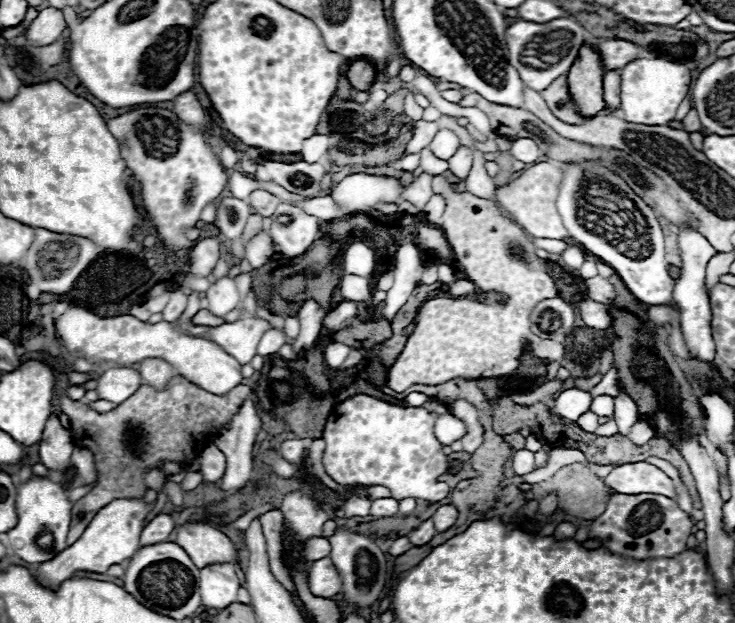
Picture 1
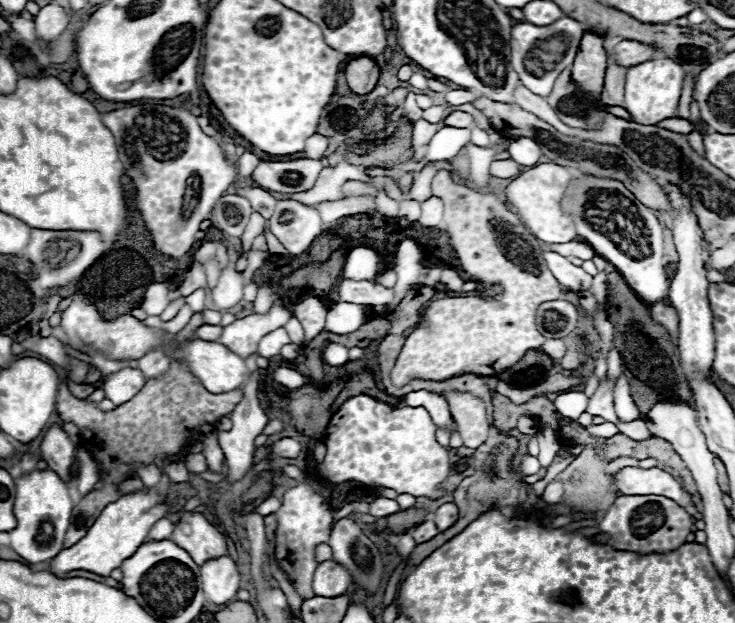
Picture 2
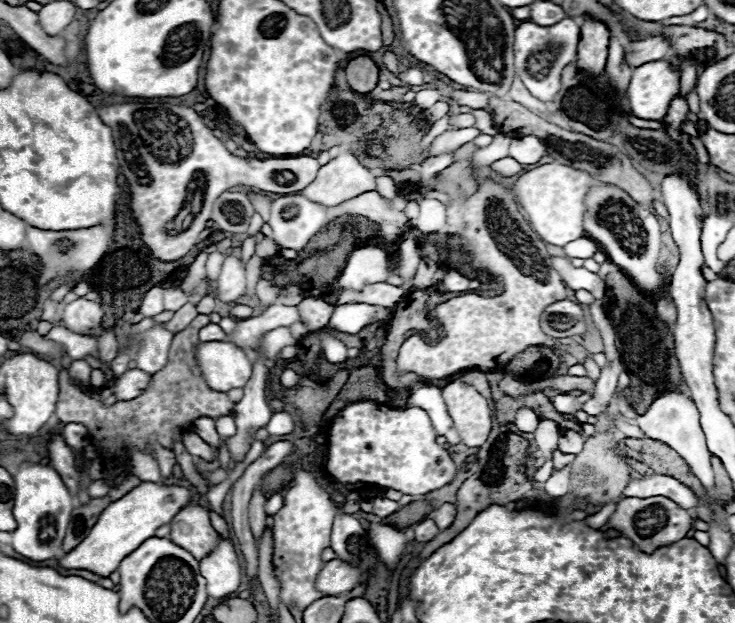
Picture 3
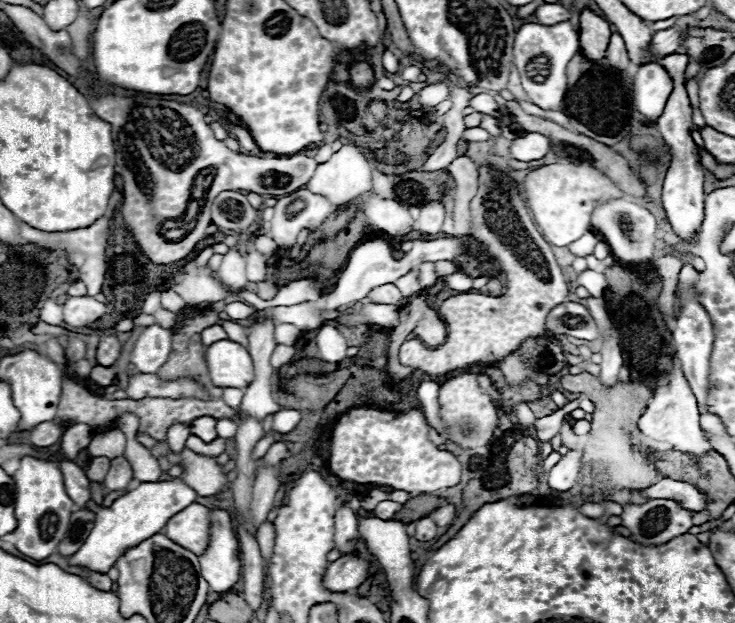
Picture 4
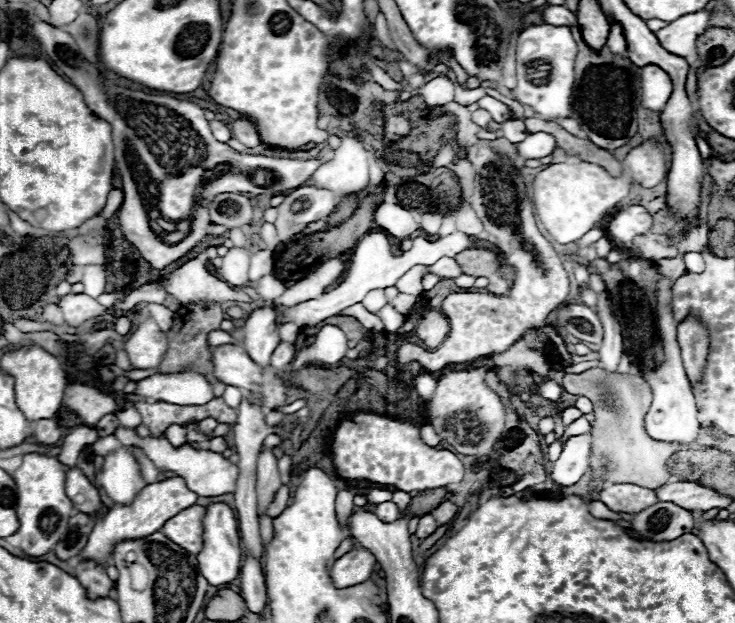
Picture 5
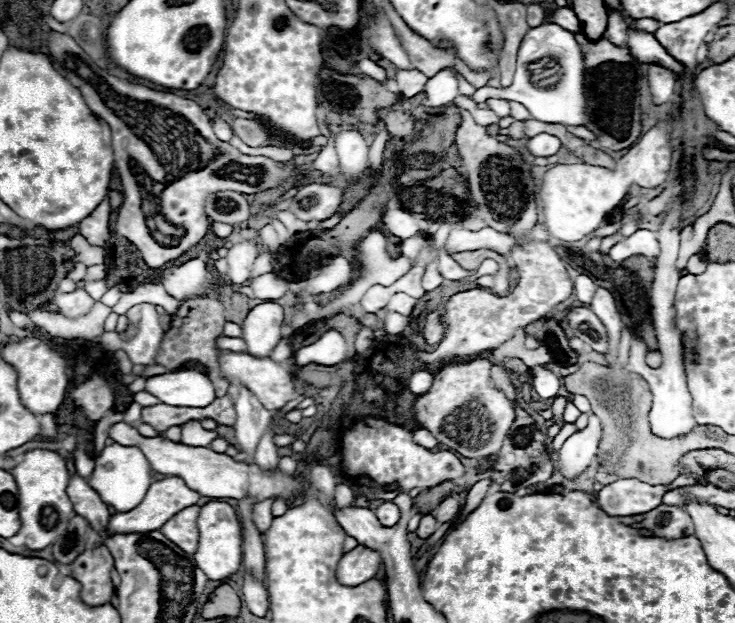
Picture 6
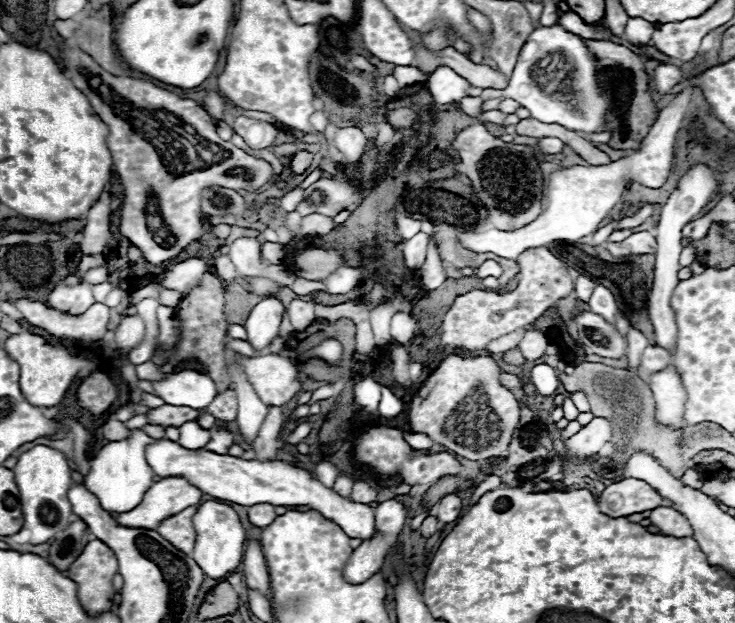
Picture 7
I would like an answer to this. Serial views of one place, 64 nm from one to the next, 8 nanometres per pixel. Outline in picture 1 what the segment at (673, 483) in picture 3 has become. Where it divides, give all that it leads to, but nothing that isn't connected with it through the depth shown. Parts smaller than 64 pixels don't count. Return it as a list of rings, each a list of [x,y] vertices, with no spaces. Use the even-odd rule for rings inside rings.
[[[646,462],[616,466],[604,478],[604,484],[622,494],[662,494],[668,498],[676,496],[672,480],[660,468]]]

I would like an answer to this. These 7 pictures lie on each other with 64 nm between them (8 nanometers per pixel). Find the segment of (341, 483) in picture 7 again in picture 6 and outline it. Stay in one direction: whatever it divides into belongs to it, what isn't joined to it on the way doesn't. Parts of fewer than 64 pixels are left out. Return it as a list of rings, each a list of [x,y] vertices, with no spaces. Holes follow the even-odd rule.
[[[342,482],[336,486],[336,506],[338,508],[346,508],[346,506],[352,506],[354,504],[354,492],[350,488],[350,484]]]

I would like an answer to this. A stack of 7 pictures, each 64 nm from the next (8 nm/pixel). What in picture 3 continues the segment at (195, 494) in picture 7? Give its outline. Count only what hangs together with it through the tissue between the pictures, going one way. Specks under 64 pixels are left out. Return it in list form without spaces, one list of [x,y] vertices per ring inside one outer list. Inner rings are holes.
[[[142,482],[138,488],[122,496],[120,500],[112,502],[102,510],[98,522],[90,530],[90,534],[68,554],[58,560],[58,566],[64,570],[90,570],[98,576],[110,576],[126,558],[136,550],[144,540],[152,538],[156,528],[168,524],[184,506],[190,502],[190,492],[180,486],[160,486],[152,482]]]

